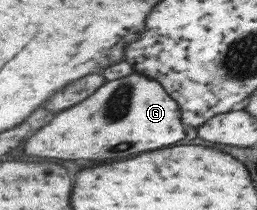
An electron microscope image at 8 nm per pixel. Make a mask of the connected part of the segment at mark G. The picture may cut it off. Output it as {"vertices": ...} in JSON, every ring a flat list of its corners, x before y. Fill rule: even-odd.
{"vertices":[[135,72,127,77,106,82,106,85,102,85,92,97,88,97,88,99,84,99,82,103,78,103,78,105,74,105,74,107,62,111,58,117,54,117,51,120,52,123,50,123,50,125,44,126,42,131,38,130,36,135,32,135,32,139,26,143,26,153,32,155,32,157,50,157,50,159,66,159,66,161,78,161,78,159,90,159,90,161,124,161,124,159,132,159,136,153,144,153,144,151,168,147,168,145,174,145,174,143,182,141,182,139,186,137,186,129,184,129,182,119,183,115,180,111,179,103,164,89,163,84,151,79,149,76]]}

